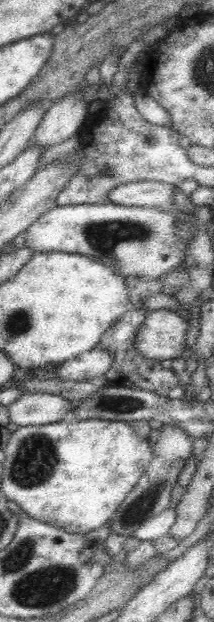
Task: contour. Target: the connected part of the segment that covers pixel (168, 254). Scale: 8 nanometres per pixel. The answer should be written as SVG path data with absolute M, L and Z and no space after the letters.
M111 201L107 203L84 203L83 205L55 206L37 217L25 231L25 247L29 247L35 252L61 251L65 253L77 253L87 255L100 263L103 263L113 273L128 276L139 276L149 280L157 280L169 271L172 271L183 259L184 252L188 249L178 241L178 236L174 231L175 223L180 222L173 216L159 210L159 208L129 207L127 205L117 205Z

